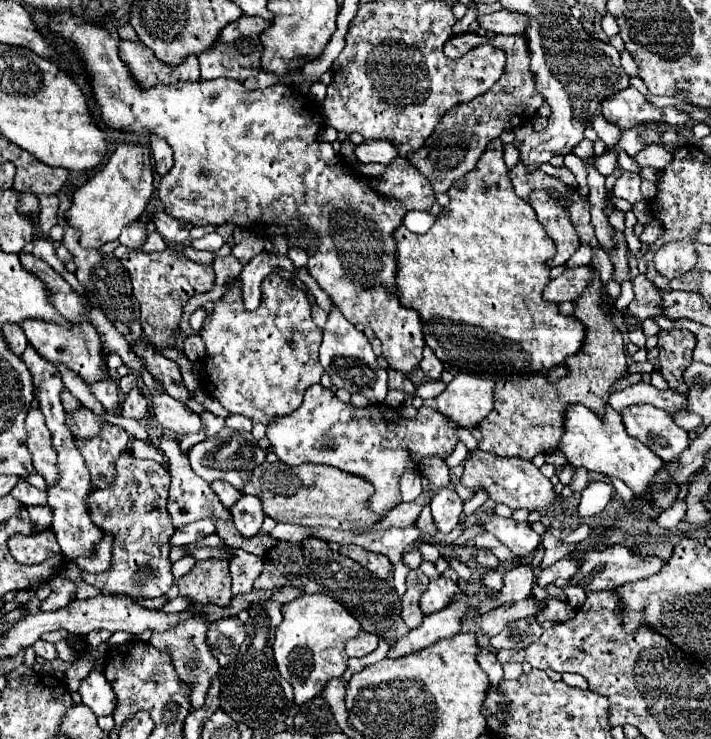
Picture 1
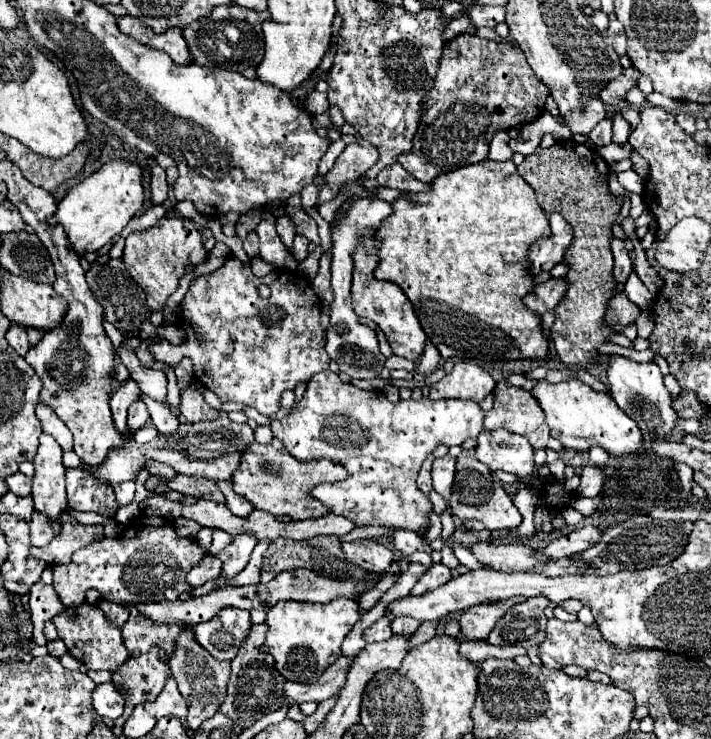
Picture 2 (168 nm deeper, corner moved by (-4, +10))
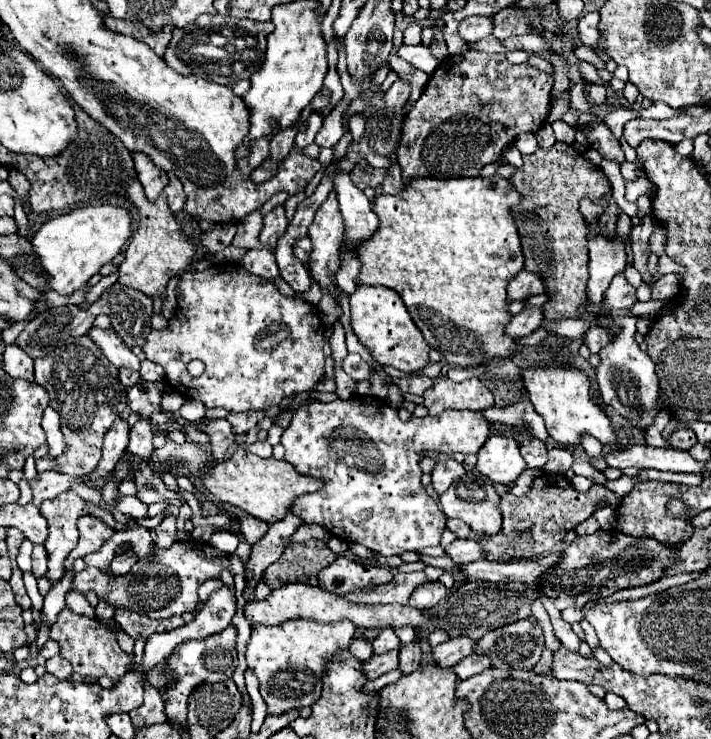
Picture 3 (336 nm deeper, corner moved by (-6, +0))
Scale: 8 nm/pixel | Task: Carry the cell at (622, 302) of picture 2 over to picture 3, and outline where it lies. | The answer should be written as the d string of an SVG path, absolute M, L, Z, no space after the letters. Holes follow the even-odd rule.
M591 327L585 335L585 345L589 347L591 353L597 353L601 347L605 347L609 341L611 341L611 331L609 329L603 329L603 327Z

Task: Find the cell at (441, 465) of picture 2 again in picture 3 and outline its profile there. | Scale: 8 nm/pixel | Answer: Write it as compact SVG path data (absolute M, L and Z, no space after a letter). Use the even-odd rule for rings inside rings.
M445 459L445 461L437 461L435 463L435 469L431 473L433 477L433 489L437 493L443 493L447 491L447 487L459 479L461 475L465 475L465 467L461 463L457 463L455 459Z

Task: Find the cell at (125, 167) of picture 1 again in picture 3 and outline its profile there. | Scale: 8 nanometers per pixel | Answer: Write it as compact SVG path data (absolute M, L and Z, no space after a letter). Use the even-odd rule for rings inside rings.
M87 205L47 221L31 239L33 253L43 265L45 289L57 291L59 295L73 295L85 289L89 279L119 255L129 237L131 217L125 209L115 205Z

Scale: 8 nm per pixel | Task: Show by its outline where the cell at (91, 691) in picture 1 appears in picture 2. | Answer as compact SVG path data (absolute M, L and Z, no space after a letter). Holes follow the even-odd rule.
M101 683L93 691L93 707L101 717L117 719L123 713L123 695L113 683Z

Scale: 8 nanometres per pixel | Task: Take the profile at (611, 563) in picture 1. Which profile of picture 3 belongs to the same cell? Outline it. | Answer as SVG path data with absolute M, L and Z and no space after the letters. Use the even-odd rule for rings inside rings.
M455 539L451 545L445 547L445 555L451 557L457 565L465 565L475 559L483 559L481 549L483 547L479 547L479 543L473 539Z

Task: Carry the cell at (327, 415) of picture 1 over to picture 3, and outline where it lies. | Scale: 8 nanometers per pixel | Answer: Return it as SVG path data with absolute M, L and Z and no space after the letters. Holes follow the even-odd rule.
M355 397L355 399L349 399L349 401L331 401L331 403L323 403L323 401L315 401L315 403L309 403L309 405L303 405L295 411L293 415L293 421L291 425L285 429L283 433L283 439L281 439L281 445L285 447L285 461L289 461L297 473L301 475L309 475L309 477L315 477L315 479L321 479L323 481L323 489L321 491L315 491L315 493L307 493L303 495L303 501L299 497L299 501L295 501L291 505L291 513L305 519L307 523L317 523L321 527L325 527L333 537L339 537L341 541L345 543L361 543L381 555L401 555L405 551L415 551L415 549L421 549L421 547L429 547L429 545L439 545L441 541L441 535L445 531L445 521L447 517L443 515L443 511L439 509L439 505L427 495L425 487L421 485L421 467L419 467L419 461L429 453L429 451L443 451L447 455L453 455L457 451L469 455L469 453L477 453L479 447L487 441L489 437L489 423L483 419L481 413L475 413L475 411L443 411L435 417L427 415L423 419L419 417L411 417L411 421L403 423L397 415L397 409L391 407L389 403L381 401L381 399L375 399L375 397Z

